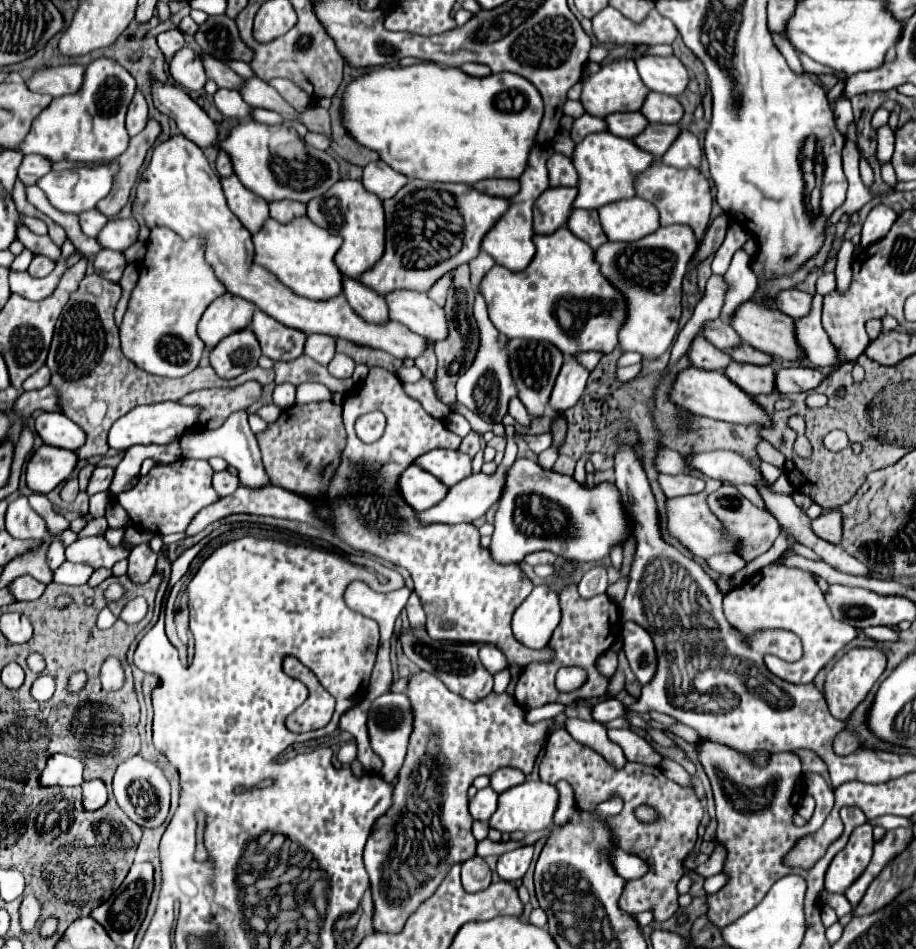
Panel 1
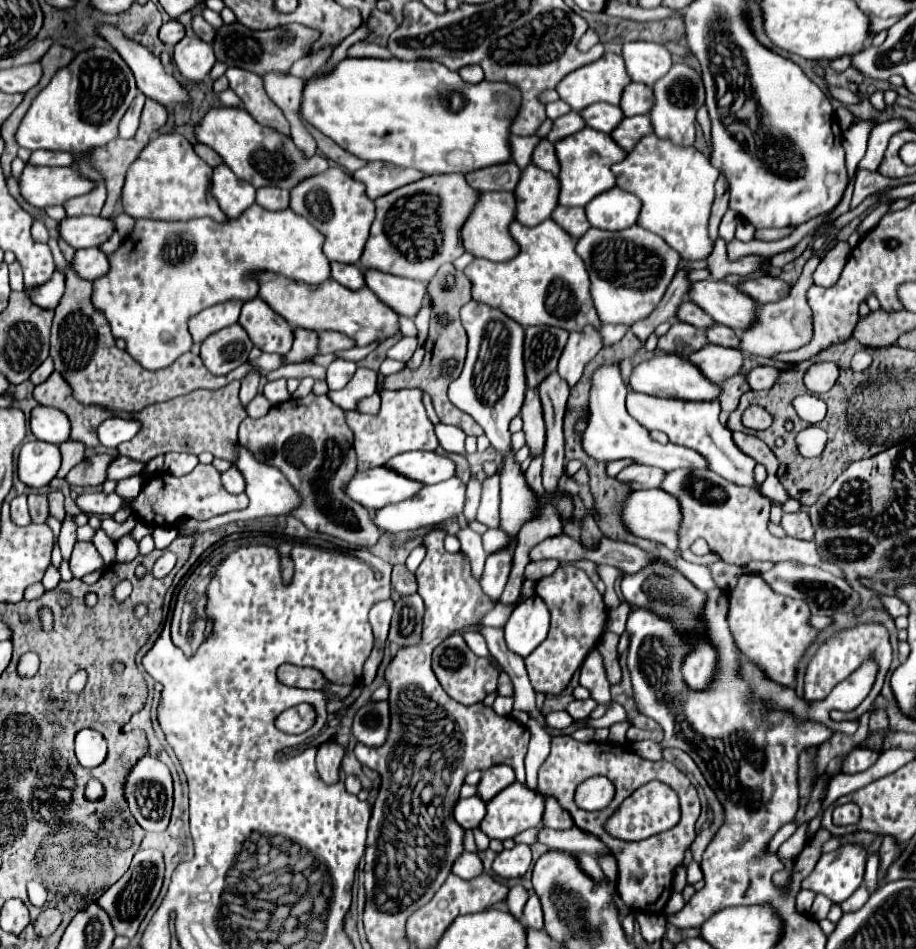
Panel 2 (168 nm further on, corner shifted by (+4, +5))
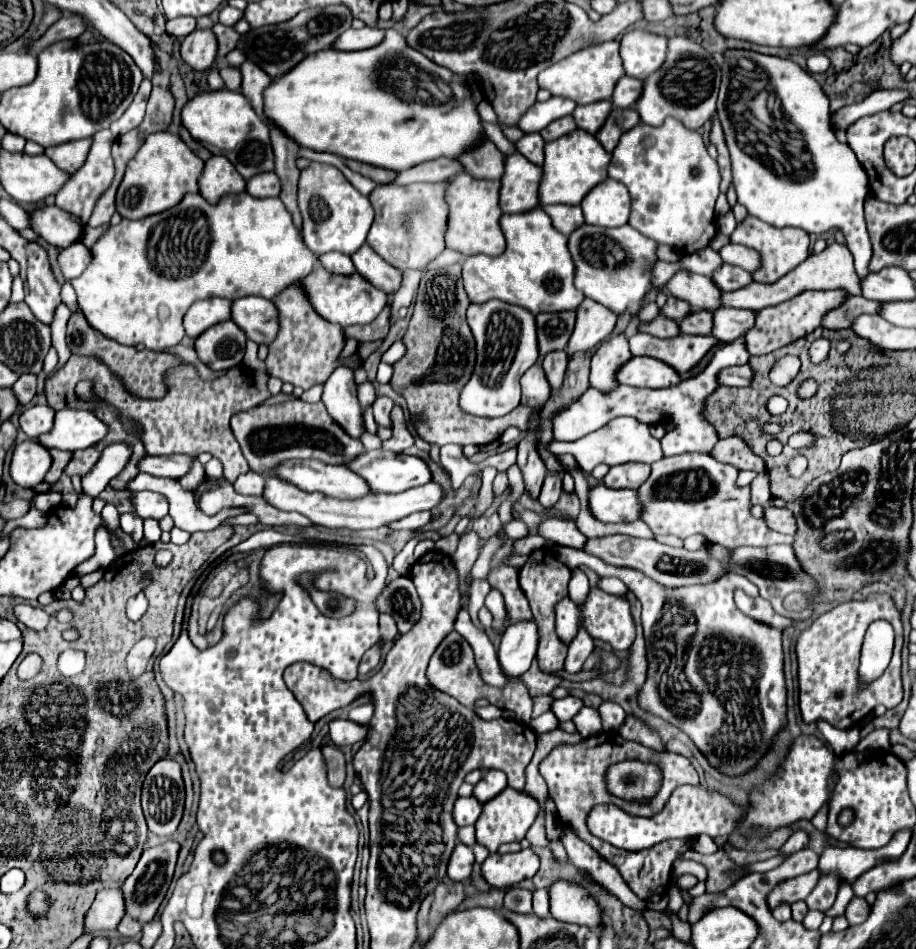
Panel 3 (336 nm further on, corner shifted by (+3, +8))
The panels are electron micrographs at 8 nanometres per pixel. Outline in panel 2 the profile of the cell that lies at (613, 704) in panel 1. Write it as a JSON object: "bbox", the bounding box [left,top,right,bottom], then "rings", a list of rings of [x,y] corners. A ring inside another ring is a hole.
{"bbox":[567,699,597,719],"rings":[[[595,699],[573,701],[573,703],[569,703],[569,707],[567,707],[567,713],[569,713],[573,719],[587,719],[595,707],[597,707]]]}

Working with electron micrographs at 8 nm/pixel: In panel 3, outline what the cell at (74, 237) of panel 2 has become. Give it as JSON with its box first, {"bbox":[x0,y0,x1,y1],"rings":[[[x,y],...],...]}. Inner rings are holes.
{"bbox":[30,204,82,248],"rings":[[[48,204],[30,212],[30,228],[58,248],[66,248],[82,236],[82,224],[72,214]]]}

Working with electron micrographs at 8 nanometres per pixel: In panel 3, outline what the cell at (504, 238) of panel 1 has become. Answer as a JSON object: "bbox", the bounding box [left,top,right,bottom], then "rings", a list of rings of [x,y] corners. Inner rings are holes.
{"bbox":[444,174,506,256],"rings":[[[458,174],[450,180],[448,192],[444,200],[448,204],[448,228],[446,228],[446,248],[456,250],[464,256],[472,254],[502,254],[506,248],[504,234],[500,230],[500,216],[502,210],[498,206],[498,190],[500,182],[496,180],[476,180],[468,174]]]}

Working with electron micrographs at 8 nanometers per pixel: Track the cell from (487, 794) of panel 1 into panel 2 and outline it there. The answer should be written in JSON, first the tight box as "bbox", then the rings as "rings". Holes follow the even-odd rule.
{"bbox":[453,795,485,829],"rings":[[[473,795],[473,797],[467,797],[467,799],[459,799],[457,805],[455,805],[453,815],[455,815],[457,823],[463,829],[479,827],[481,819],[485,817],[485,801],[481,801],[479,795]]]}

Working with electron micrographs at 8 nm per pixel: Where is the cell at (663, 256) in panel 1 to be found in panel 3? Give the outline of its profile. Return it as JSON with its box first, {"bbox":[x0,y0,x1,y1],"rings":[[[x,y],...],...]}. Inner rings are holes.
{"bbox":[568,224,656,314],"rings":[[[582,224],[568,236],[568,250],[576,268],[574,284],[584,296],[608,306],[616,314],[622,314],[630,306],[638,304],[650,290],[650,266],[656,260],[656,246],[654,240],[642,236],[630,224],[620,228]]]}

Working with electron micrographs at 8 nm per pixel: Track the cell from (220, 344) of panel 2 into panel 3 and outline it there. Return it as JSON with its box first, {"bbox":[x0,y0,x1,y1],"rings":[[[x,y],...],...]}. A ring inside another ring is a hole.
{"bbox":[194,320,246,370],"rings":[[[224,320],[200,334],[196,338],[194,350],[208,368],[228,370],[242,362],[244,344],[246,334],[232,320]]]}

